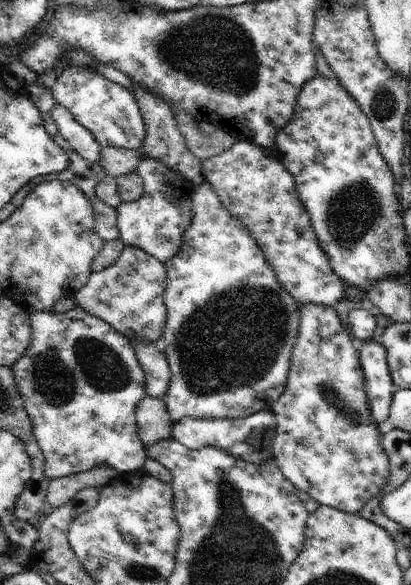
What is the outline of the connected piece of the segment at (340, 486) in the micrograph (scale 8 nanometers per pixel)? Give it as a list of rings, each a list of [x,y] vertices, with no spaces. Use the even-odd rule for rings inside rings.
[[[306,303],[299,307],[300,323],[286,391],[271,409],[276,419],[272,451],[282,475],[298,490],[308,493],[310,499],[318,501],[321,506],[358,514],[390,481],[390,459],[382,447],[380,425],[372,421],[370,415],[360,353],[352,345],[348,329],[342,325],[334,308],[318,303]]]

